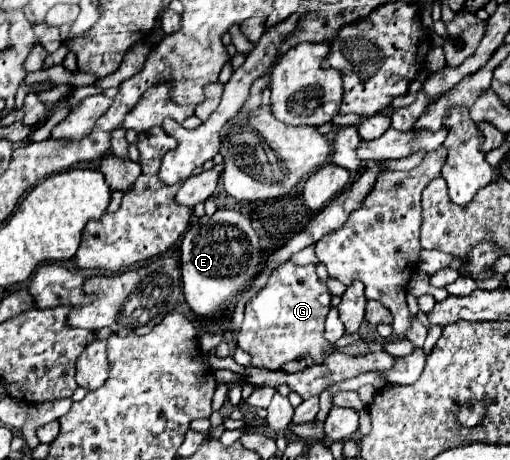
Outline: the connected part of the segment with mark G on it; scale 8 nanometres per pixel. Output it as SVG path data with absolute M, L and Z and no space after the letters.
M285 262L273 270L267 286L245 304L245 322L241 326L237 346L251 354L251 364L265 370L279 370L289 358L309 356L315 364L339 350L323 336L325 316L331 308L331 294L315 274L315 264L297 266Z

